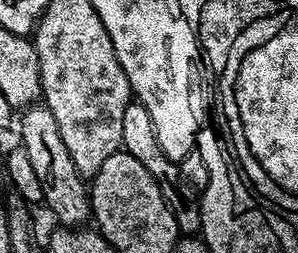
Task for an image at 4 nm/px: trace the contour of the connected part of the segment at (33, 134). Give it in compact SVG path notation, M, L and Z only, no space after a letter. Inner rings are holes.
M43 104L33 105L25 109L18 118L18 128L20 124L19 145L24 147L26 156L30 156L30 165L34 167L34 172L38 176L38 184L42 184L43 205L48 206L48 210L57 218L59 225L64 228L80 228L85 225L84 221L90 218L90 198L86 193L86 178L74 168L74 162L70 160L70 152L66 149L66 144L62 141L62 132L58 132L58 124L54 120L54 112Z

